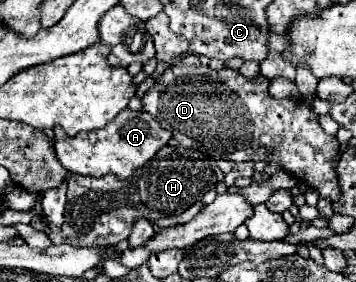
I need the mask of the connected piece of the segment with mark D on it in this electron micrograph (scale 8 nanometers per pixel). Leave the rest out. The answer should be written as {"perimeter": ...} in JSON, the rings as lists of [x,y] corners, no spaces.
{"perimeter":[[[182,56],[174,66],[166,68],[166,72],[156,80],[156,84],[144,94],[142,98],[144,108],[152,118],[160,122],[164,130],[172,132],[168,144],[184,146],[184,148],[198,148],[200,152],[212,156],[214,160],[230,160],[230,162],[274,162],[280,168],[294,174],[300,182],[316,190],[322,198],[330,198],[332,202],[340,198],[340,186],[336,172],[332,170],[334,156],[340,148],[338,140],[326,134],[320,124],[318,116],[308,108],[304,100],[276,100],[268,94],[268,80],[260,78],[244,78],[238,70],[222,68],[212,70],[204,66],[196,56]]]}

